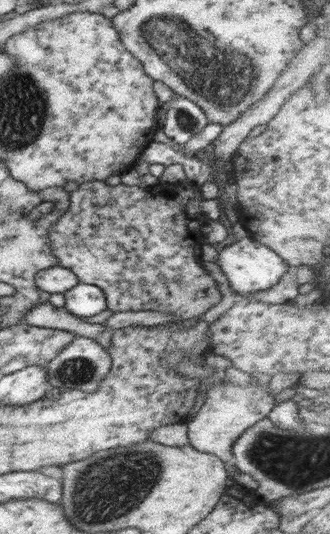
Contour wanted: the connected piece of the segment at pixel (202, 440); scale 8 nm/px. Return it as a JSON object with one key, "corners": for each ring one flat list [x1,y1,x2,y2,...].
{"corners":[[228,378,214,383,207,390,207,398,196,417,186,423,189,445,200,452,211,453,224,463,228,462,233,458,232,447,240,435,257,421,266,418,275,406,274,402,273,394,263,380,250,386,234,384]]}

